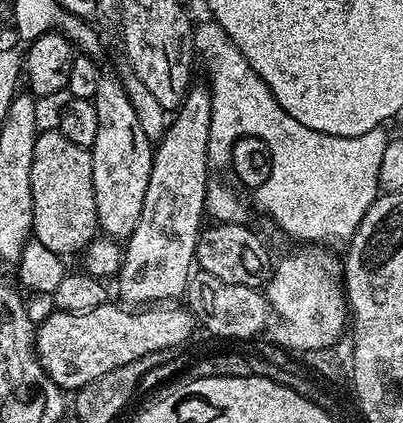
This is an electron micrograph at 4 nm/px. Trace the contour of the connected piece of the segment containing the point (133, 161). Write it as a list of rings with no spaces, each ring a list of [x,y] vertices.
[[[103,75],[92,103],[98,119],[96,142],[90,152],[98,226],[107,237],[122,242],[134,233],[140,222],[144,190],[148,190],[148,178],[152,174],[155,145],[140,127],[126,87],[117,75]]]

